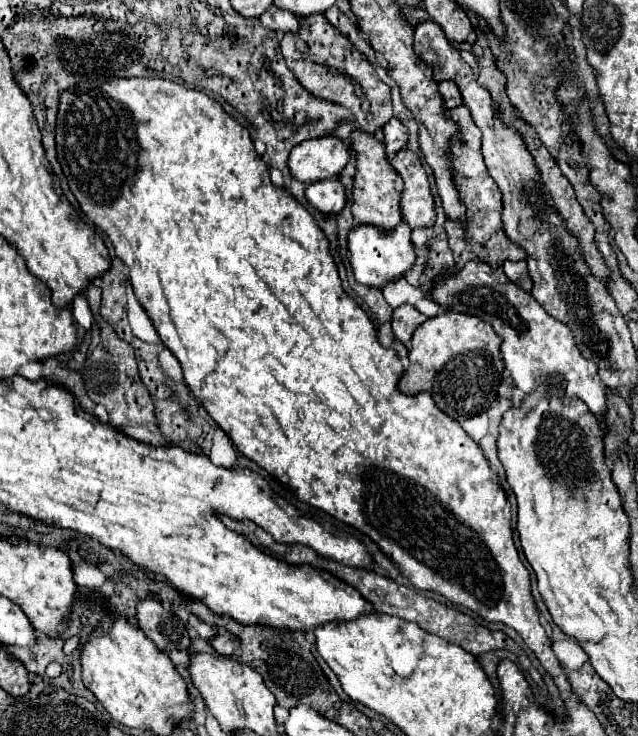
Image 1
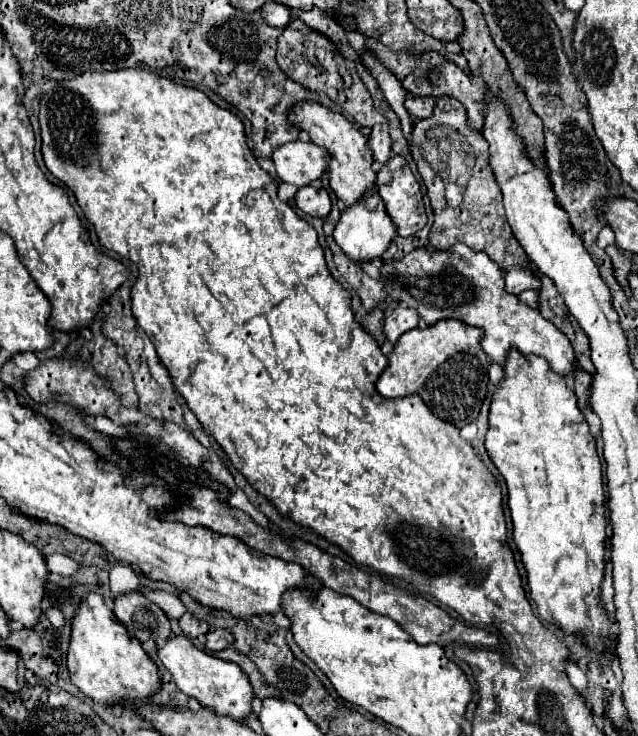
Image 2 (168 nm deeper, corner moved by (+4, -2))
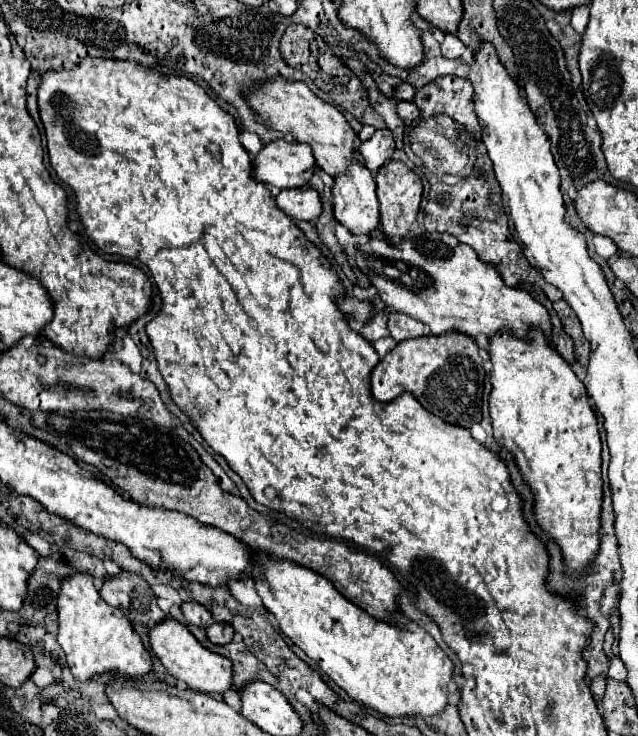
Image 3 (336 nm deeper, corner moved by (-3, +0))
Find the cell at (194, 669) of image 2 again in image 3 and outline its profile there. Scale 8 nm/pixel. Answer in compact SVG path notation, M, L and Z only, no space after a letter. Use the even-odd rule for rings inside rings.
M166 618L164 622L160 622L158 626L150 628L150 646L152 652L160 658L160 662L166 666L166 670L176 678L188 684L188 688L192 690L202 690L208 694L220 694L224 696L228 690L232 690L232 662L220 654L210 652L208 648L204 648L192 634L190 630L172 620Z

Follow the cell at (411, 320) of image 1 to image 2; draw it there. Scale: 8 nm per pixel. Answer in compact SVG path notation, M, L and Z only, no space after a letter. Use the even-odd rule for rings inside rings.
M397 306L395 310L391 310L391 312L385 316L383 332L385 332L387 340L389 340L391 344L395 344L403 332L417 328L417 322L419 322L419 314L417 314L415 310L405 308L405 306Z

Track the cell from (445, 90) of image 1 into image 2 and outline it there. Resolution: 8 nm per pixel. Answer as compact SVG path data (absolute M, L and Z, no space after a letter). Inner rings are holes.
M409 96L405 100L405 108L407 108L407 112L411 112L413 120L421 120L421 118L431 116L431 112L435 108L435 98L431 98L431 96L427 96L427 98Z

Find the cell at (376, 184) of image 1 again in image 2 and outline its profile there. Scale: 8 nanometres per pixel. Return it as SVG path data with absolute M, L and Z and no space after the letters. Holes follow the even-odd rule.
M299 102L295 108L289 112L289 122L307 132L311 142L317 146L323 146L329 152L329 164L327 164L327 176L329 176L329 186L335 192L337 198L341 198L347 206L359 200L365 192L375 190L375 172L371 170L371 150L367 146L367 138L359 132L355 124L351 124L345 116L339 112L333 112L327 106L321 106L317 102Z

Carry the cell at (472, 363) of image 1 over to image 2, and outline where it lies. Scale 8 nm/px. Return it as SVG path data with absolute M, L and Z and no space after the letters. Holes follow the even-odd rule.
M439 320L425 330L415 328L405 332L389 354L387 368L375 382L377 392L385 398L419 394L437 418L457 428L475 422L489 384L489 358L481 350L481 336L479 328L461 320Z

